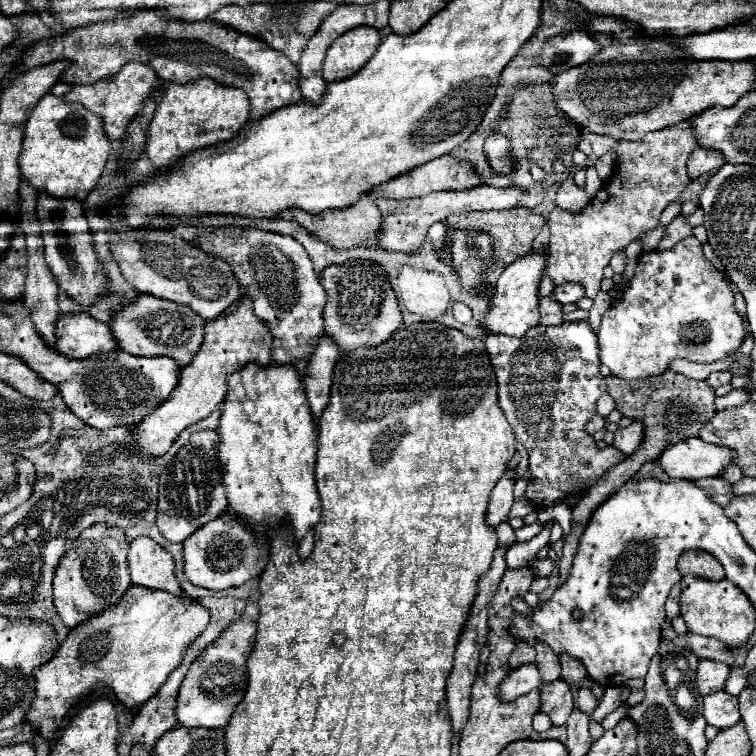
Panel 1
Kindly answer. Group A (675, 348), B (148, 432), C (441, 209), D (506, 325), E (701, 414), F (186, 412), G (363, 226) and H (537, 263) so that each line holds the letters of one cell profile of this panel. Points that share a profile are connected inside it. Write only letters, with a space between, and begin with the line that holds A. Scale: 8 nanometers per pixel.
A
B F
C
D H
E
G

